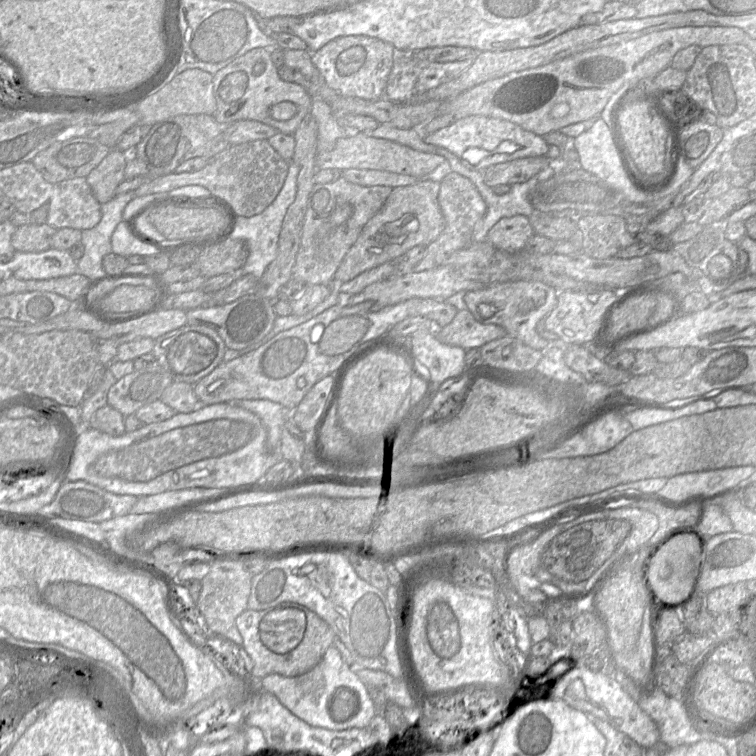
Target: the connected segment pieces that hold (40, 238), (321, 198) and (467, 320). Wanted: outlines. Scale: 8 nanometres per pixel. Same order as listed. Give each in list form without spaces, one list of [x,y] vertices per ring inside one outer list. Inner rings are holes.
[[[47,223],[41,225],[26,224],[16,227],[11,237],[15,251],[41,252],[51,247],[51,238],[57,229]]]
[[[342,176],[334,182],[315,183],[308,197],[292,278],[306,284],[331,284],[346,253],[366,223],[384,205],[392,189],[383,185],[357,185]]]
[[[468,308],[459,310],[451,323],[443,328],[437,328],[435,333],[443,343],[465,350],[480,348],[507,335],[506,330],[500,325],[477,321]]]

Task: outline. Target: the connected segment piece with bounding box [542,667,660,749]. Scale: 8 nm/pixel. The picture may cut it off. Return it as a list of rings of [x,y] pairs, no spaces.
[[[586,667],[575,668],[560,678],[552,692],[542,695],[542,698],[563,700],[588,716],[600,718],[631,737],[644,749],[651,748],[660,742],[660,731],[655,721],[640,708],[613,675],[595,672]]]

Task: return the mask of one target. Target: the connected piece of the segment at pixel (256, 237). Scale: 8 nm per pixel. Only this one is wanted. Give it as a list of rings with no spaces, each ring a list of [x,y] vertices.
[[[290,162],[287,177],[275,200],[260,214],[251,217],[238,216],[235,229],[230,238],[245,241],[249,249],[248,258],[244,266],[240,269],[239,275],[251,274],[260,279],[270,263],[276,259],[282,223],[289,206],[294,202],[296,197],[298,172],[298,166]]]

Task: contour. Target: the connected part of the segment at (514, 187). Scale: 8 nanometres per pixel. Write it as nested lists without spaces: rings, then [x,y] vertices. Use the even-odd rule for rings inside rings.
[[[438,148],[436,150],[436,153],[446,159],[452,171],[457,172],[471,180],[471,182],[476,186],[480,195],[486,203],[487,211],[484,217],[479,220],[474,227],[472,233],[472,242],[487,241],[488,232],[503,217],[512,217],[515,215],[524,215],[526,217],[532,216],[535,209],[530,202],[531,191],[538,183],[545,181],[555,175],[555,170],[553,170],[548,164],[546,168],[541,170],[539,173],[531,177],[526,182],[514,183],[511,185],[511,189],[508,193],[498,195],[492,190],[491,187],[485,184],[483,180],[483,172],[469,169],[455,154],[451,153],[448,150]]]

